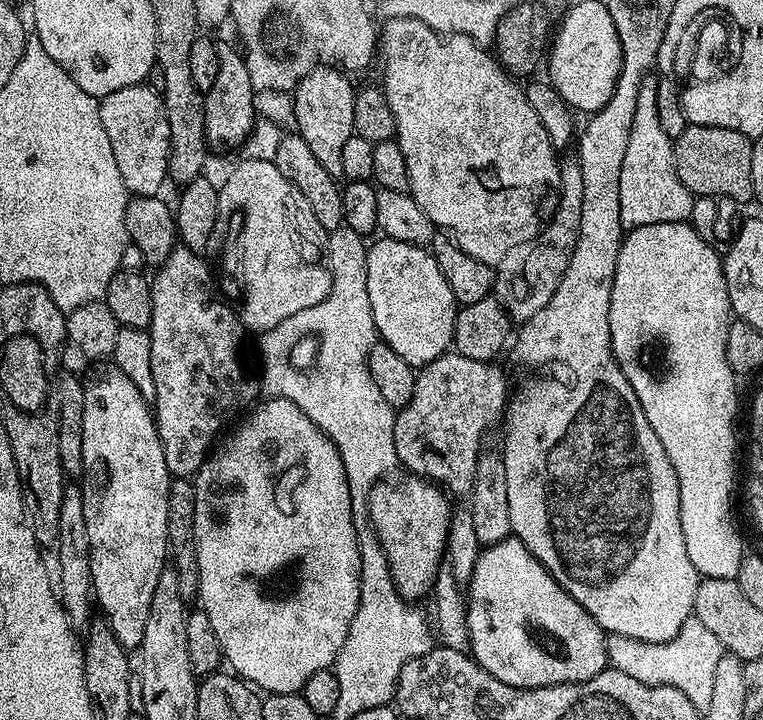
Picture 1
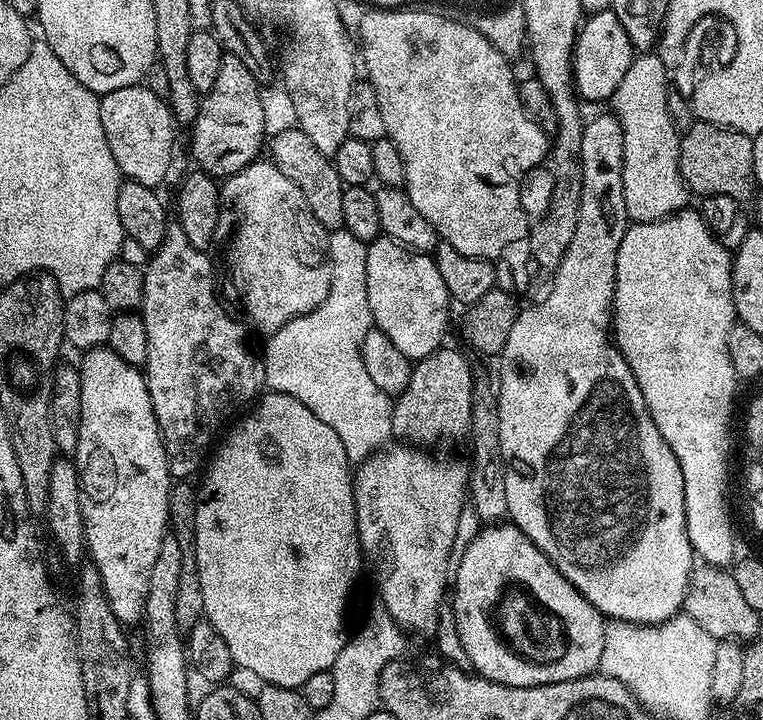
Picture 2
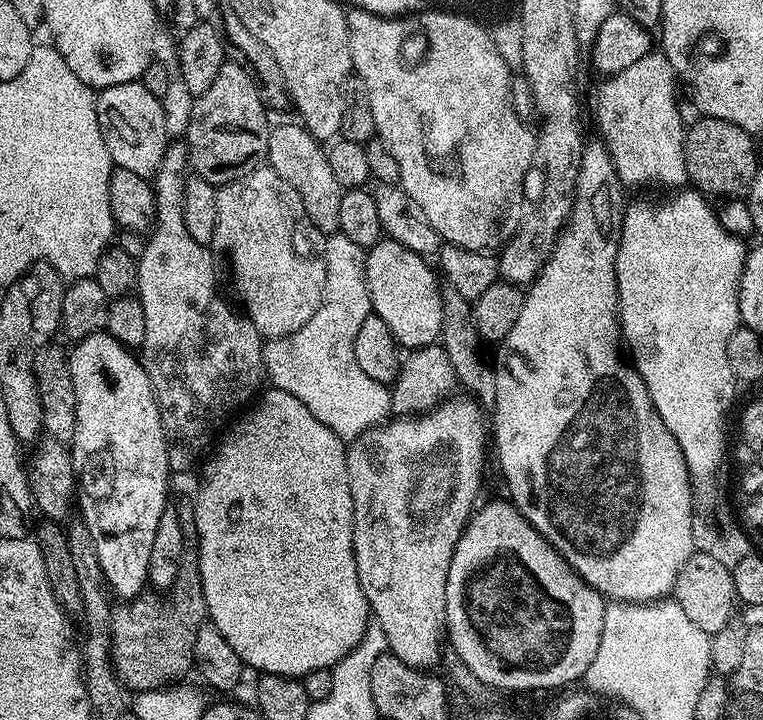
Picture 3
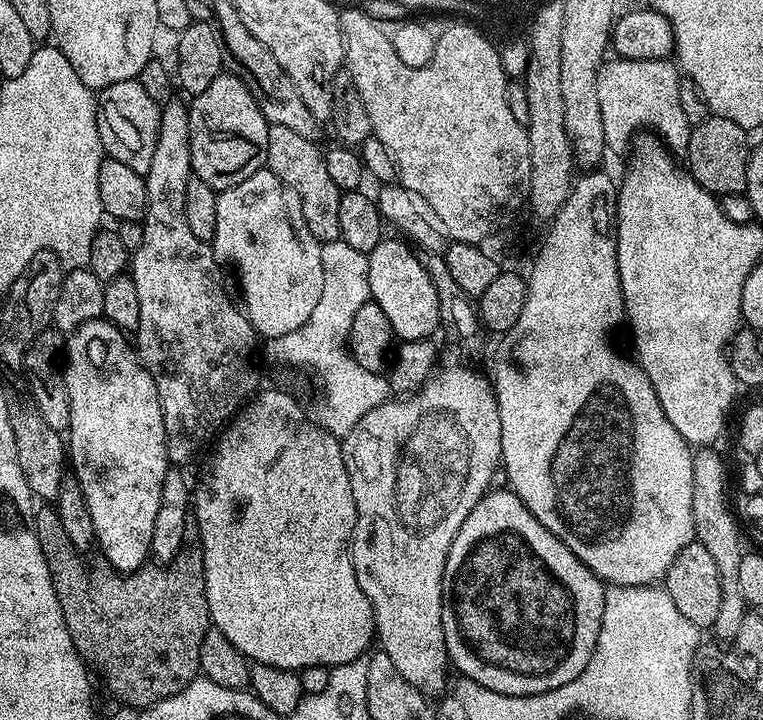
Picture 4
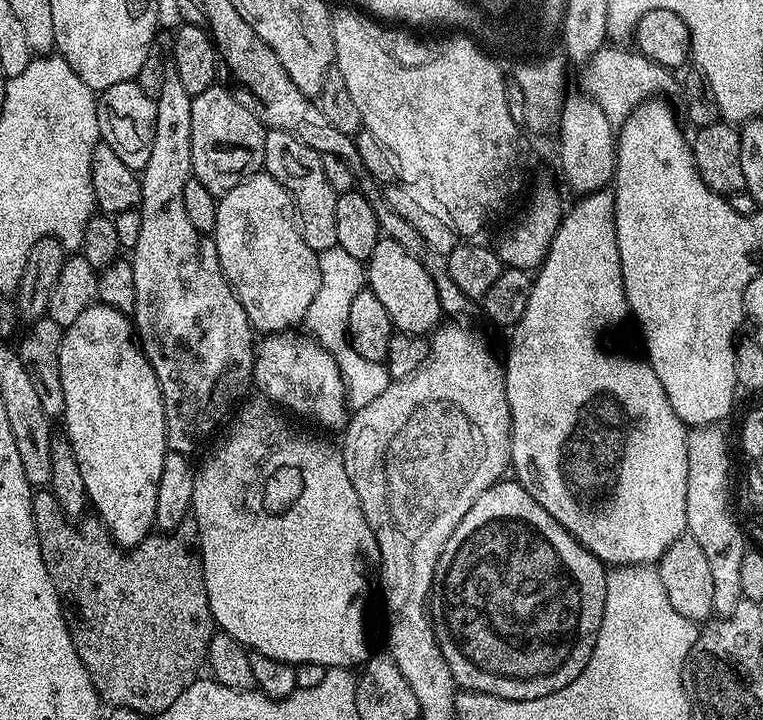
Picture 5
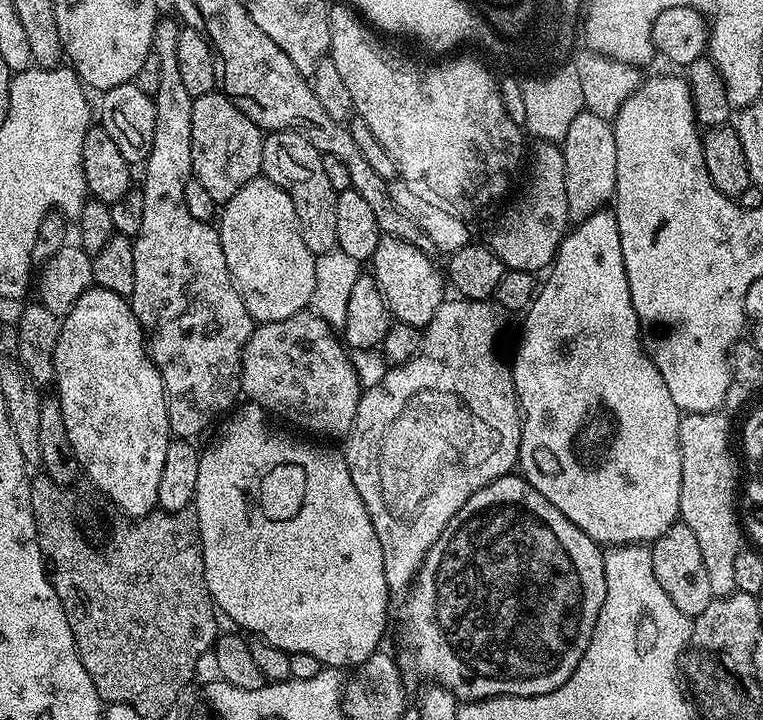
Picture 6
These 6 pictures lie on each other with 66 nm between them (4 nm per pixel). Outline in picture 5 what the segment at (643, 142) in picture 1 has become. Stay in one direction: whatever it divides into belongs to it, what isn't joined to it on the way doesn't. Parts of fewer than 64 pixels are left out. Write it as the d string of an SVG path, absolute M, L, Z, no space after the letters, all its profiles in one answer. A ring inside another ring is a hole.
M605 46L591 57L583 69L585 93L594 97L614 128L622 126L638 105L658 95L667 96L678 88L678 80L676 84L671 69L646 58L638 50L631 51Z

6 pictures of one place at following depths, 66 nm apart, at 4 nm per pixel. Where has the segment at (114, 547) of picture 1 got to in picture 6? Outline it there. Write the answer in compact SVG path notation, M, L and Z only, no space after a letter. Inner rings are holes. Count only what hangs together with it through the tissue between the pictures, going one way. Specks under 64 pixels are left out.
M95 286L86 289L61 319L58 342L54 346L54 370L54 392L62 406L70 446L74 446L83 475L88 475L109 496L107 499L117 513L128 518L148 515L157 507L158 482L162 479L170 431L164 383L148 356L144 331L132 312L131 303L114 294L114 290Z

